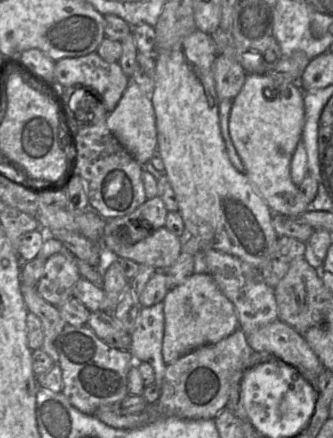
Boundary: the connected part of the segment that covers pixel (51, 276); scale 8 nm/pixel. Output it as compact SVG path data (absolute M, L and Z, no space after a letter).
M56 253L46 259L36 290L47 302L60 305L73 296L74 286L80 278L73 257Z

